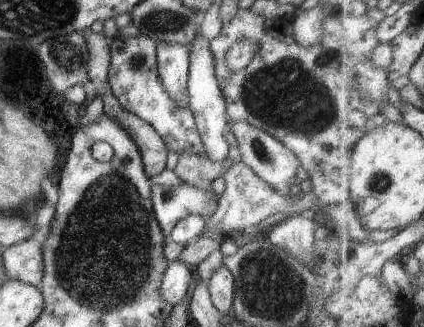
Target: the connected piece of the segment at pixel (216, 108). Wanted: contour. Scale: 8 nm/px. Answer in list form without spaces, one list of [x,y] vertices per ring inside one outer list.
[[[204,37],[192,39],[189,51],[188,79],[186,79],[186,93],[188,93],[188,108],[192,113],[195,127],[204,149],[204,156],[209,161],[220,163],[228,158],[229,145],[223,137],[224,127],[227,127],[227,116],[222,95],[214,75],[214,61],[208,49],[208,41]]]

